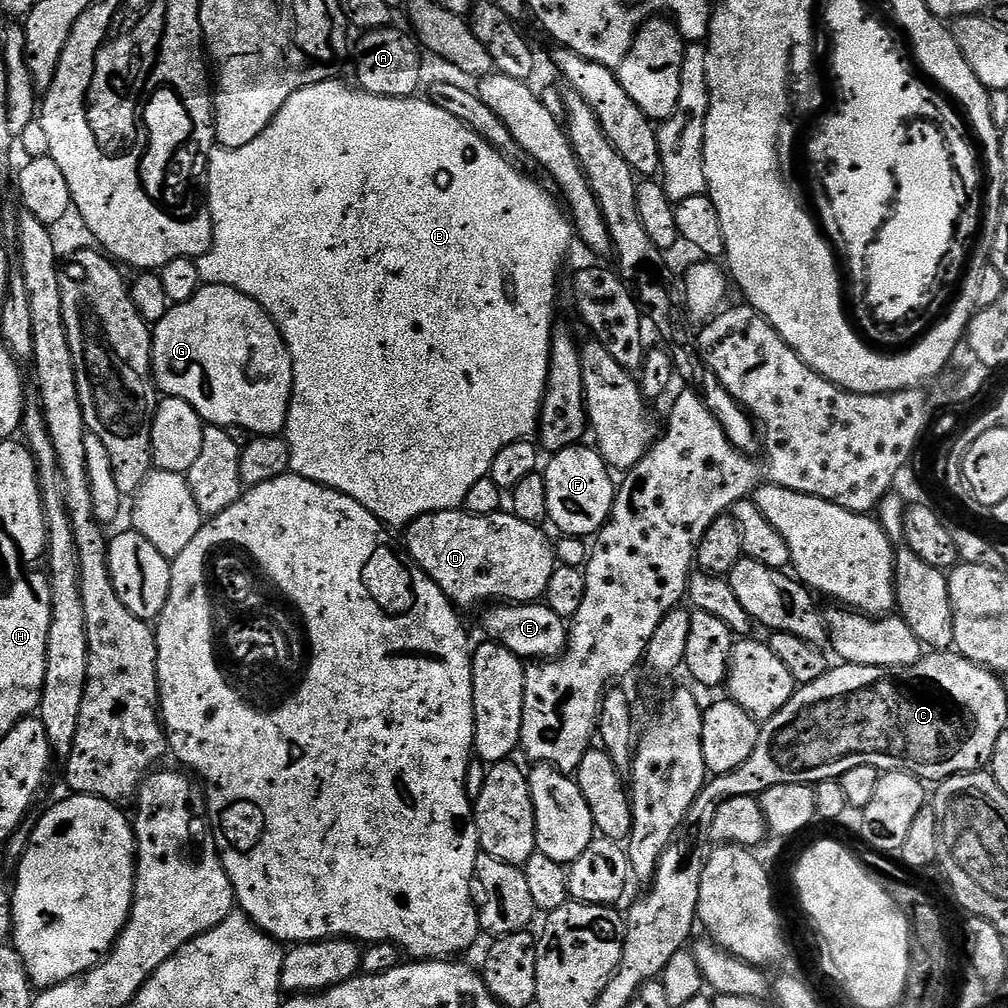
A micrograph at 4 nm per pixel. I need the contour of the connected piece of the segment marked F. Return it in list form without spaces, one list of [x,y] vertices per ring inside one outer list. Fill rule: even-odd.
[[[578,443],[561,452],[553,452],[549,459],[552,461],[548,465],[545,463],[542,468],[546,482],[548,520],[560,534],[568,538],[595,537],[608,523],[618,491],[617,481],[612,481],[610,465],[595,447],[584,447],[583,443]]]

